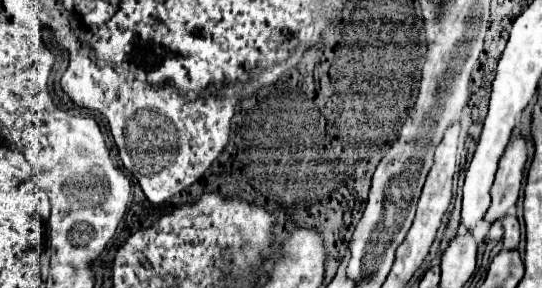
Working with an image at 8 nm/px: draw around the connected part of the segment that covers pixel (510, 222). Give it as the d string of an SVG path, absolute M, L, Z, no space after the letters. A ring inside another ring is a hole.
M508 215L504 217L504 249L516 249L518 243L520 243L520 225L518 225L518 219Z

